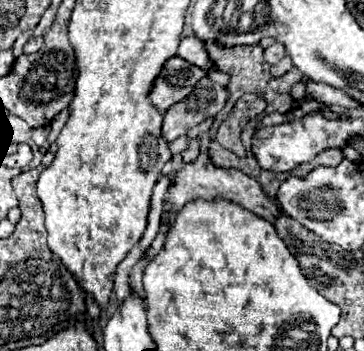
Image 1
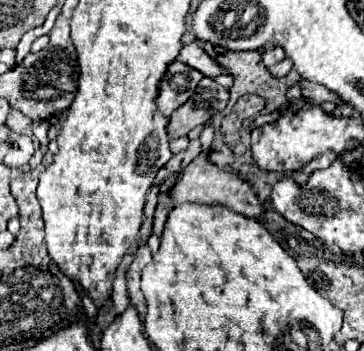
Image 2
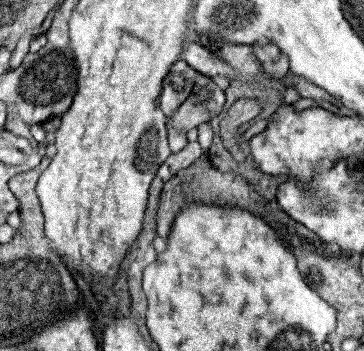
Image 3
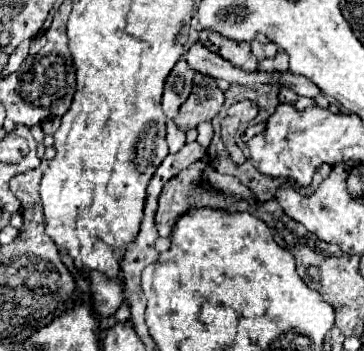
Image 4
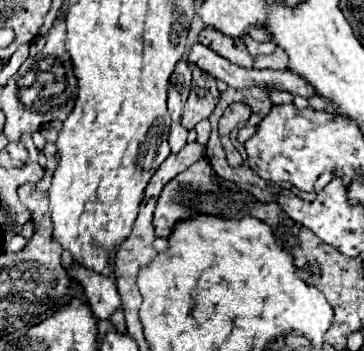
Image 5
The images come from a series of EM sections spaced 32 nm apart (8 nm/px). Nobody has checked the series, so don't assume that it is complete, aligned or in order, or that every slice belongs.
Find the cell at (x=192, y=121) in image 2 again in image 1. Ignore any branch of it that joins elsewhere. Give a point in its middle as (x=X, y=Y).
(x=208, y=100)

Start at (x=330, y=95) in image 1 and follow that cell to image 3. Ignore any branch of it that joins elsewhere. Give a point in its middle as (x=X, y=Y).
(x=308, y=90)

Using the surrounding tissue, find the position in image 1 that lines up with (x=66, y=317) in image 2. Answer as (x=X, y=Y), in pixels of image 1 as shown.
(x=70, y=311)

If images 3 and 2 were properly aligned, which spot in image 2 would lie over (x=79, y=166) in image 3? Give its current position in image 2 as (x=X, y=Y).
(x=79, y=169)

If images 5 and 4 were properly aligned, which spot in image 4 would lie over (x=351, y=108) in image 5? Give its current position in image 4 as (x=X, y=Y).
(x=352, y=103)

